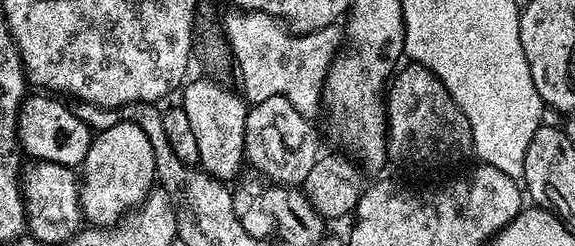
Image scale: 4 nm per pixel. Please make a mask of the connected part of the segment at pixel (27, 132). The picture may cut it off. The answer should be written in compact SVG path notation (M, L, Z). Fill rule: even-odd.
M50 94L38 95L42 96L27 95L18 108L18 142L21 151L25 155L27 152L34 160L47 160L67 166L81 165L92 139L91 128L76 118L69 103Z

